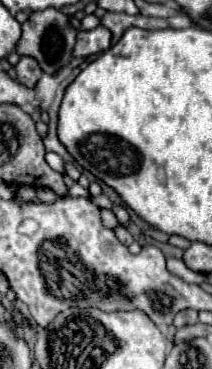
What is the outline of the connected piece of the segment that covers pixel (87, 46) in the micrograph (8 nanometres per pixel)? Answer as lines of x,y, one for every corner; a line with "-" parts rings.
101,25
91,31
79,31
77,43
73,47
73,57
89,57
93,53
109,49
109,45
111,45
111,33

